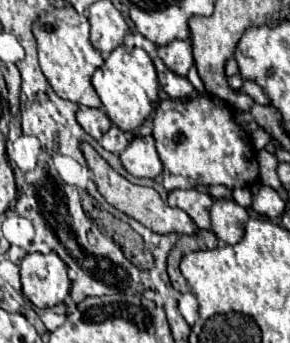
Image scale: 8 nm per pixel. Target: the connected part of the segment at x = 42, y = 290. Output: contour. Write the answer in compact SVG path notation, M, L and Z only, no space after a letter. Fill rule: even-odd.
M56 252L26 254L20 262L22 292L36 308L52 308L70 294L66 264Z

